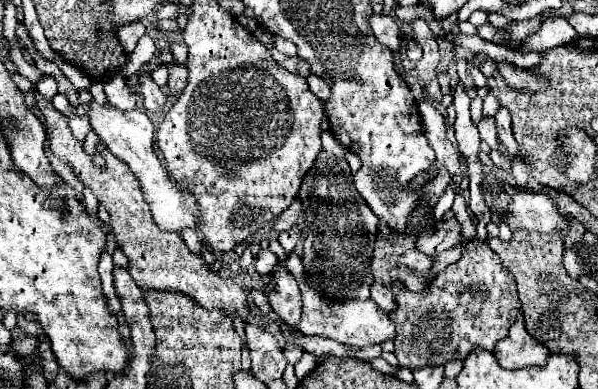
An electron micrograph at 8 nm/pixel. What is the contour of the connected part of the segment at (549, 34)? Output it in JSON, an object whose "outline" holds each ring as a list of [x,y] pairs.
{"outline":[[[549,17],[547,21],[543,21],[539,31],[529,35],[517,47],[513,47],[511,43],[507,43],[505,47],[509,51],[519,51],[519,53],[529,53],[529,51],[545,53],[549,49],[565,45],[567,41],[573,41],[575,37],[577,37],[577,31],[569,25],[567,19],[563,19],[563,17]]]}

